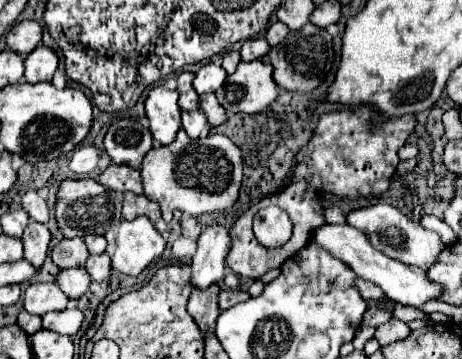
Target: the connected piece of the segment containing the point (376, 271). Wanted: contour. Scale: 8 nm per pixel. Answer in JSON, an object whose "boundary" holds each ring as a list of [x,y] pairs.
{"boundary":[[[324,224],[322,228],[318,228],[314,232],[312,240],[316,244],[320,244],[322,248],[326,248],[332,256],[342,260],[350,270],[356,272],[356,276],[360,276],[364,280],[370,280],[370,282],[376,282],[384,290],[384,294],[388,298],[392,298],[394,302],[398,302],[398,304],[420,308],[428,300],[438,300],[444,294],[444,286],[436,284],[436,282],[430,282],[424,270],[414,268],[414,266],[406,266],[406,264],[402,264],[402,262],[398,262],[394,258],[388,258],[382,252],[374,250],[372,244],[368,242],[366,234],[358,232],[356,228],[352,228],[348,224],[342,224],[342,226]]]}

